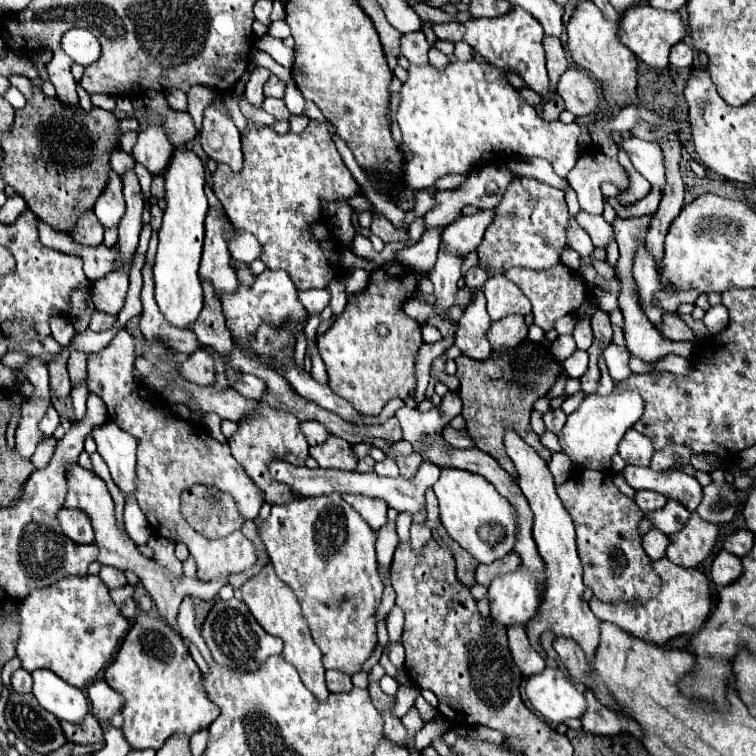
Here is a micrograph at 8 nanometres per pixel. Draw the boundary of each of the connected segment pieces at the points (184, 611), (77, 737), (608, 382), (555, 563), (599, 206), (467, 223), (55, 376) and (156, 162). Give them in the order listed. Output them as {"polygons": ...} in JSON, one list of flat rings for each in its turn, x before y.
{"polygons":[[[189,596,184,598,179,607,177,623,181,636,192,641,199,649,204,660,212,666,214,663,213,658,200,631,195,625,194,603,193,599]],[[90,713,80,723,60,721,60,725,62,725,62,731,64,731,68,741,86,745,86,743,96,743,102,739,102,727]],[[600,356,598,360,598,366,601,377,600,385,598,385,598,389,596,389,596,395,610,395,610,393,614,391,614,381,612,381,612,377,608,375,608,369,602,356]],[[506,429,504,447,508,457,514,461,514,467,518,471,518,485,534,513,534,541,546,563,546,591,544,591,540,611,526,625,528,637,533,648,540,653,538,644,540,633,552,631,554,635,562,635,578,641,586,657,592,657,600,639,600,629,598,629,600,619,590,611,588,603,582,599,586,587,582,581,582,563,578,561,578,553,576,553,574,523,570,521,570,515,566,515,564,505,558,501,554,479,546,467,546,461,528,443,524,443,514,429]],[[602,151,580,155,574,169,568,173,568,183,578,193,580,207,596,215,601,215,604,210,604,197,600,189,604,181,616,183,622,189,628,187,624,167,616,159,606,157]],[[478,211,472,217,462,215,458,221,448,225,446,231,442,231,440,251,444,253,456,251,460,255,468,255,480,245,484,229,486,225,490,225,492,217,494,217,494,211]],[[62,349,56,355,56,361,48,363,48,373,50,373,50,395,58,397,58,399,66,399,70,395,70,379,68,379,68,369,66,369,66,361,68,361,68,351]],[[150,125,138,133,138,141,132,149,136,163,144,165,152,175,162,173,172,157,172,143,166,137,166,131,160,125]]]}

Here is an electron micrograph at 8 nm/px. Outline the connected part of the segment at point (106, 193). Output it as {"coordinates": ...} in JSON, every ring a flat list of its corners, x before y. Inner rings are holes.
{"coordinates":[[110,169,108,183,94,205,94,213,104,227,112,227,112,225,118,225,124,211,126,211,126,205,122,197,122,181,118,173]]}

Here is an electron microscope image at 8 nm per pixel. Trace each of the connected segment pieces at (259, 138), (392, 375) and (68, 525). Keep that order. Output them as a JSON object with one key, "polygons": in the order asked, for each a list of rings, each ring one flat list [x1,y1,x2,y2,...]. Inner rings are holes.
{"polygons":[[[310,121,308,129,294,135,284,133,278,135,270,127,254,127,248,123,248,137,242,137,244,149,244,165,238,173,232,173,228,165,218,165,214,177,212,191,224,205,224,211,232,225,240,231,252,233,262,243,260,261,268,265,268,269,282,269,290,275,294,285,302,291,306,289,324,289,330,279,344,273,340,267,344,245,332,235,326,217,320,211,322,199,342,199,354,197,358,193,358,183,344,165,332,135,324,123]],[[396,261,386,263,372,271,366,291,346,307,334,325,318,335,316,345,328,371,330,389,348,401,358,413,380,415,390,399,406,399,410,391,416,389,414,355,424,341,420,325,400,307,416,289,414,269,398,265],[378,323,388,327,386,337,378,335]],[[60,509,58,513,62,531,76,543,92,543,94,541,94,529,90,523,90,517,80,509]]]}

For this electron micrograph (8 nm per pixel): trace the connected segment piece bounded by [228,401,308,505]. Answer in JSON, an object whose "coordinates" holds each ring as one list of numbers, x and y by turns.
{"coordinates":[[260,401,260,415,250,419,250,421,242,421,236,435,232,435,228,439,228,445,232,449,232,457,244,467,248,477,266,495,268,503,282,505,282,503,290,503,298,497,290,487,286,487,284,483,272,479,270,473,268,473,268,465,274,459,284,459,284,461,294,463,294,465,304,465,304,461,308,457,308,441,302,437,302,433,298,433,298,423,300,421,294,415,272,409,270,405]]}

